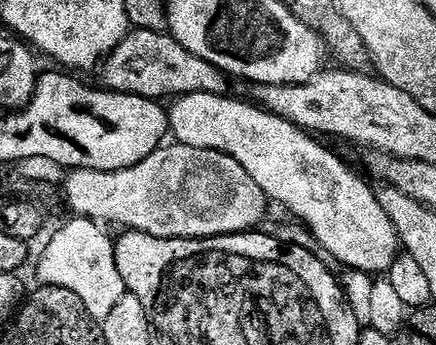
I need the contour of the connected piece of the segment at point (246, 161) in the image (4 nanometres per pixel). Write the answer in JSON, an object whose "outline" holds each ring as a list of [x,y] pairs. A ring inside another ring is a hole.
{"outline":[[[195,92],[179,97],[173,103],[176,105],[167,109],[168,127],[175,143],[202,150],[218,150],[234,158],[234,162],[238,162],[242,170],[246,170],[246,174],[250,174],[250,178],[258,182],[269,201],[276,203],[277,200],[286,211],[293,212],[296,215],[293,217],[312,232],[321,249],[332,254],[340,266],[369,274],[387,273],[402,245],[386,210],[382,210],[378,202],[373,185],[363,175],[360,177],[358,173],[351,172],[330,149],[323,148],[315,135],[305,132],[303,128],[291,124],[288,120],[283,120],[281,116],[265,112],[247,99],[231,100],[230,97],[228,94],[215,96],[209,92]]]}

